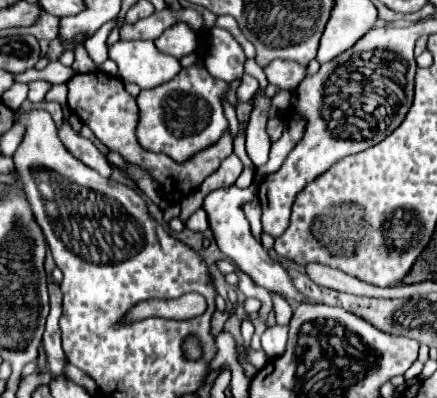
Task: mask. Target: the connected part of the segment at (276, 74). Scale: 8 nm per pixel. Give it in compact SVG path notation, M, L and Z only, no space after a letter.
M272 61L266 69L266 77L272 85L278 89L294 89L296 83L300 83L306 77L306 67L294 63L294 61Z

